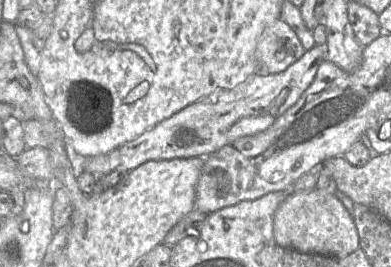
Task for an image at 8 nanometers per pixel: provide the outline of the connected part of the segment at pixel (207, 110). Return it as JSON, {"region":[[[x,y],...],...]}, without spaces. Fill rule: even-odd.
{"region":[[[315,44],[280,73],[251,74],[233,88],[218,90],[190,104],[134,140],[110,152],[86,157],[81,161],[83,172],[91,173],[98,179],[114,170],[129,172],[148,161],[207,157],[239,138],[260,133],[300,99],[324,60],[326,46]]]}

